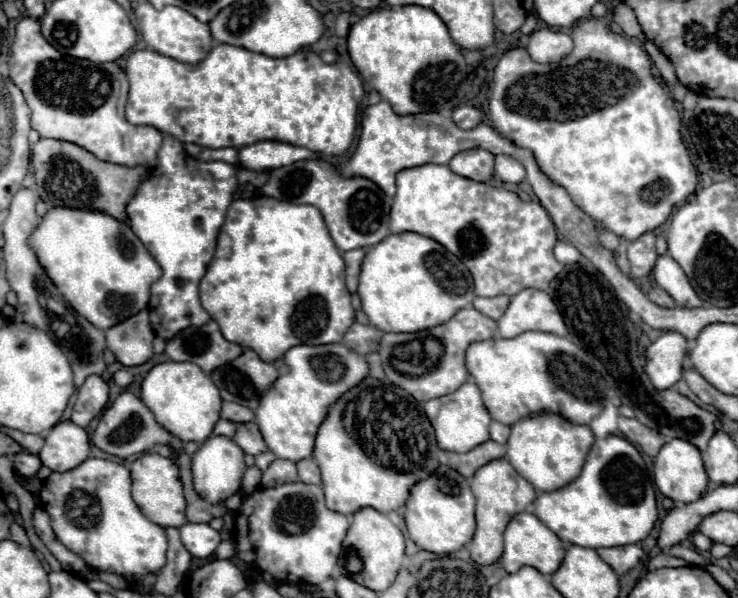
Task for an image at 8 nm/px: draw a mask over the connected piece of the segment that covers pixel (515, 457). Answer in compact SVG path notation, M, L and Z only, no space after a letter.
M538 412L512 424L512 432L506 444L506 456L514 470L522 478L526 478L538 492L550 492L552 488L562 488L580 474L592 440L594 434L588 426L574 424L554 412Z

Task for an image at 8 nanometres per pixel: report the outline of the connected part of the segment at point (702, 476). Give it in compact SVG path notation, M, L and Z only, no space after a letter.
M670 440L666 442L658 456L654 458L654 482L658 486L658 490L668 496L674 502L694 502L698 500L706 488L708 488L708 476L702 464L702 456L700 450L694 444L688 444L688 440Z

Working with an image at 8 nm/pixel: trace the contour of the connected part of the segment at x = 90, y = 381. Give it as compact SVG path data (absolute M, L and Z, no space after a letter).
M88 376L86 382L78 388L76 402L72 408L72 422L80 428L86 428L108 404L110 390L100 376Z

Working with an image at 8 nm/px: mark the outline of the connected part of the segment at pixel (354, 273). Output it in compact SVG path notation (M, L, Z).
M350 250L342 254L346 262L346 286L350 292L356 292L358 288L358 276L360 276L360 264L364 258L364 250Z

